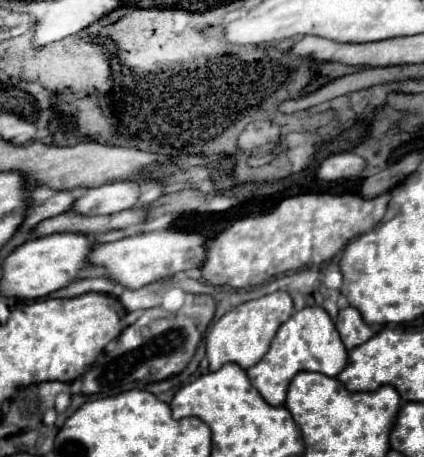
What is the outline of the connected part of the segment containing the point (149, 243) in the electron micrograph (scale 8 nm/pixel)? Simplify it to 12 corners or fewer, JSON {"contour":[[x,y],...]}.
{"contour":[[153,231],[103,243],[89,263],[143,287],[205,263],[207,237]]}

